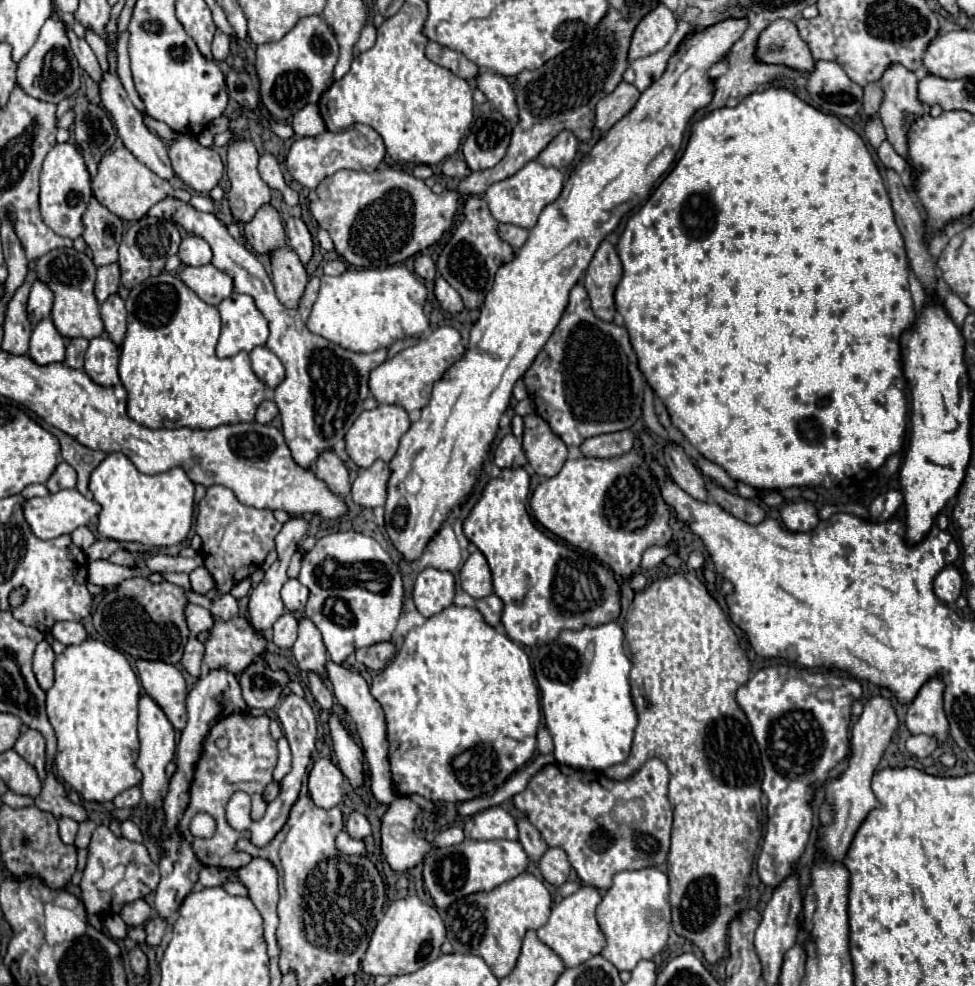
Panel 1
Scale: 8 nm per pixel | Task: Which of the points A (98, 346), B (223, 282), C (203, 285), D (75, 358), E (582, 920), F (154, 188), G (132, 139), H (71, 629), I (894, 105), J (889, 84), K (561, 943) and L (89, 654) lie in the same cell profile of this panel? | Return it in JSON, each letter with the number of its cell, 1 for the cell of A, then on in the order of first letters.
{"A":1,"B":2,"C":2,"D":3,"E":4,"F":5,"G":6,"H":7,"I":8,"J":8,"K":4,"L":9}

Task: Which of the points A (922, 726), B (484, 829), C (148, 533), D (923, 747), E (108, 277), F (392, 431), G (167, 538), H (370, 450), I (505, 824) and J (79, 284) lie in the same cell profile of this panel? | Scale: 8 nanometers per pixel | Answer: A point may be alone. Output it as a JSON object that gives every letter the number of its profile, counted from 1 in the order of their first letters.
{"A":1,"B":2,"C":3,"D":4,"E":5,"F":6,"G":3,"H":6,"I":2,"J":7}

